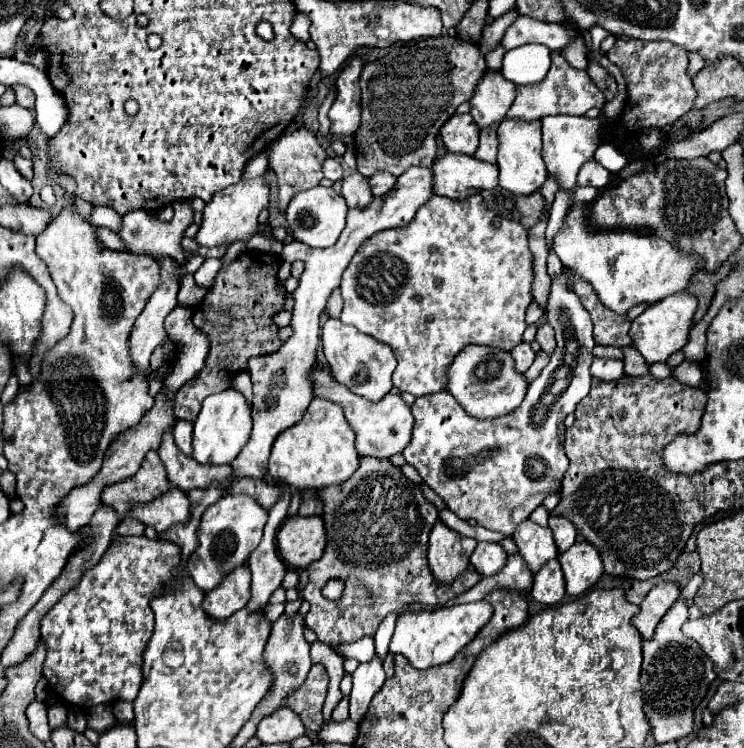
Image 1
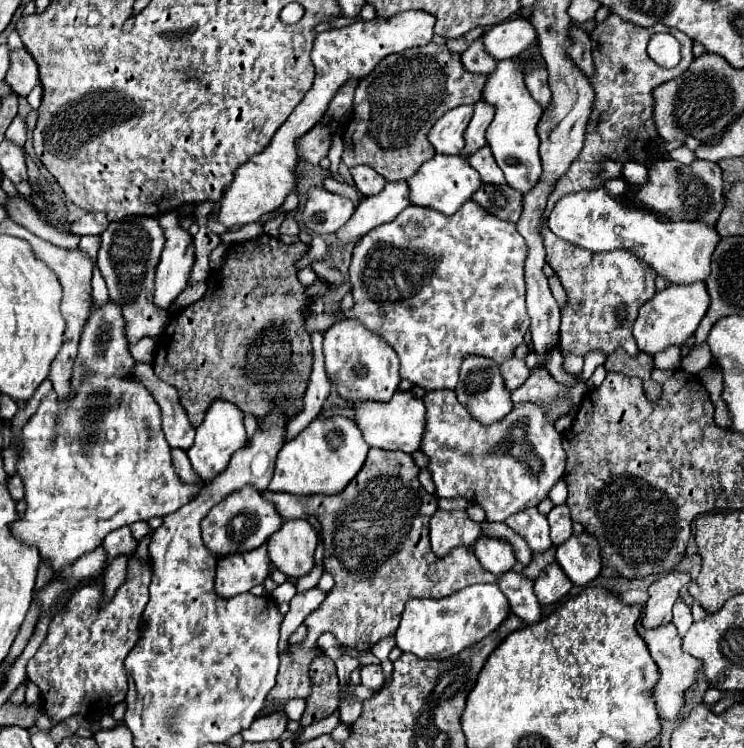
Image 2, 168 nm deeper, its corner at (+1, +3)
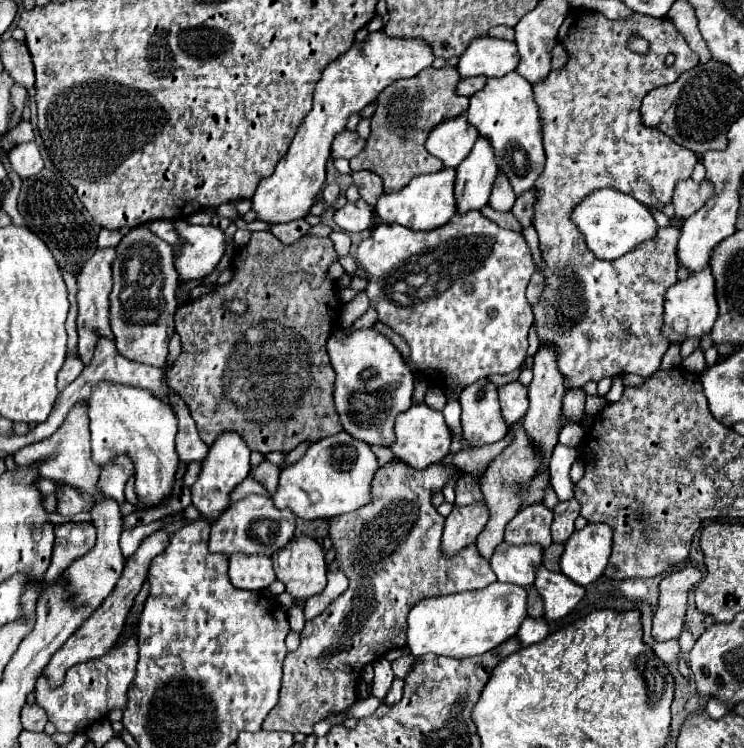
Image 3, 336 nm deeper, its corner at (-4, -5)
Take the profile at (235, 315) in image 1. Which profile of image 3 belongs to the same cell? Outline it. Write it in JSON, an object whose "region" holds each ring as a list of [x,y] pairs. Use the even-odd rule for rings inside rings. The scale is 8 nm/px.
{"region":[[[254,232],[252,242],[234,256],[234,278],[206,292],[196,302],[186,302],[176,310],[176,332],[182,338],[182,352],[166,374],[168,386],[176,390],[188,404],[200,438],[212,444],[222,432],[238,432],[250,450],[262,454],[280,450],[290,452],[300,442],[316,442],[324,436],[336,434],[342,424],[334,408],[334,380],[336,374],[326,354],[326,340],[332,330],[332,316],[328,306],[340,310],[340,300],[334,292],[334,282],[326,278],[328,266],[338,260],[330,238],[304,236],[292,246],[282,244],[274,234]],[[226,298],[242,298],[246,302],[244,314],[230,314],[224,310]],[[222,402],[232,402],[240,412],[218,412]]]}

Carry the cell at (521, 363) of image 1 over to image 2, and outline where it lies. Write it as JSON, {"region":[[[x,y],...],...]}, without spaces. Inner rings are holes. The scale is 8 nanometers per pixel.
{"region":[[[515,356],[509,358],[507,362],[503,362],[499,370],[501,370],[503,382],[505,382],[505,386],[507,386],[509,392],[513,392],[515,388],[519,388],[519,384],[523,384],[527,380],[527,376],[529,376],[529,368],[525,366],[525,362],[519,360],[519,358],[515,358]]]}

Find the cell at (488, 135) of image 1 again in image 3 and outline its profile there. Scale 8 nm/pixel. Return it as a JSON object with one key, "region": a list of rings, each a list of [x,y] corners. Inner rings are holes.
{"region":[[[498,170],[496,180],[494,180],[494,186],[492,186],[490,204],[492,204],[492,208],[496,208],[500,212],[506,212],[506,210],[512,210],[514,202],[516,202],[516,194],[514,194],[514,190],[512,190],[506,174]]]}

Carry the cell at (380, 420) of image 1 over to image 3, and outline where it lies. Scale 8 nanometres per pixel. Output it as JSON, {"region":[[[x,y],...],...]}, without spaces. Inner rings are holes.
{"region":[[[424,402],[412,404],[406,412],[398,414],[396,424],[394,424],[394,434],[396,434],[396,440],[392,442],[390,450],[394,452],[396,458],[400,458],[402,462],[406,462],[408,466],[418,468],[418,470],[422,470],[430,464],[438,464],[450,450],[450,432],[446,428],[442,412],[432,410]]]}

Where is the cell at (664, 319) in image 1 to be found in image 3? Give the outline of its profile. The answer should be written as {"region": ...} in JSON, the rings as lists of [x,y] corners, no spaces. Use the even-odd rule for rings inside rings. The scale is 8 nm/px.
{"region":[[[704,270],[704,274],[694,274],[682,282],[676,282],[666,292],[662,336],[670,344],[684,342],[686,338],[702,338],[704,334],[710,334],[716,318],[718,318],[718,304],[714,298],[714,282],[710,270]]]}

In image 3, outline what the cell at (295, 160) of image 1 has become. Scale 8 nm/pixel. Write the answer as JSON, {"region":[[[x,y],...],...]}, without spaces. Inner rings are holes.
{"region":[[[342,130],[340,134],[336,134],[336,138],[332,140],[332,158],[338,160],[338,158],[352,158],[356,156],[356,152],[360,152],[364,148],[364,140],[360,140],[356,136],[356,132],[348,132],[348,130]]]}

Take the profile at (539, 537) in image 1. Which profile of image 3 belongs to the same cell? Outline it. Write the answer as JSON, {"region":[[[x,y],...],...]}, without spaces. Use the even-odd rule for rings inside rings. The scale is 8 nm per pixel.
{"region":[[[544,504],[526,506],[506,524],[504,542],[538,544],[540,548],[548,548],[552,544],[550,526],[552,526],[552,512]]]}

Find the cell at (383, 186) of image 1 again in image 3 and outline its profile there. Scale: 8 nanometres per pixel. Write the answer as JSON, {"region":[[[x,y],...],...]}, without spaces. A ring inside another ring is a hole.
{"region":[[[366,170],[352,172],[352,178],[354,178],[354,184],[356,184],[358,190],[360,190],[362,200],[368,202],[370,206],[374,206],[376,200],[380,198],[380,194],[384,194],[384,190],[382,190],[382,180],[380,180],[380,176],[376,176],[374,172],[366,172]]]}

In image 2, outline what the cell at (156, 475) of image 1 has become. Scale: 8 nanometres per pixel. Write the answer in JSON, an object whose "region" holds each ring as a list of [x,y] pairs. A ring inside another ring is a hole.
{"region":[[[107,302],[97,310],[93,304],[91,318],[81,334],[67,406],[63,406],[63,402],[41,400],[39,410],[21,430],[25,448],[17,462],[17,474],[25,482],[27,512],[11,530],[21,542],[37,546],[41,558],[49,560],[53,572],[59,572],[79,556],[95,550],[109,532],[137,520],[149,520],[153,516],[163,518],[191,502],[203,488],[203,482],[185,484],[179,480],[171,464],[171,448],[161,432],[161,410],[157,402],[143,384],[123,378],[135,364],[127,350],[123,328],[125,320],[119,306]]]}

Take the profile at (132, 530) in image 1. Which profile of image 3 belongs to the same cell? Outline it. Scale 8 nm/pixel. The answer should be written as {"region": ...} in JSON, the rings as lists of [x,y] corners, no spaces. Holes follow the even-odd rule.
{"region":[[[158,530],[158,532],[150,534],[148,538],[144,538],[140,542],[138,550],[130,558],[126,558],[124,572],[122,572],[118,584],[114,586],[114,590],[110,592],[110,596],[100,604],[100,608],[88,620],[84,620],[84,624],[68,638],[68,642],[50,658],[44,674],[48,674],[48,678],[52,678],[52,682],[60,682],[60,678],[64,678],[64,670],[68,670],[68,666],[74,666],[78,662],[86,662],[88,658],[98,658],[100,654],[106,654],[112,648],[112,642],[116,642],[116,638],[120,636],[124,620],[134,604],[134,598],[140,592],[140,588],[148,576],[150,560],[156,554],[160,554],[166,546],[168,546],[168,534],[164,530]]]}

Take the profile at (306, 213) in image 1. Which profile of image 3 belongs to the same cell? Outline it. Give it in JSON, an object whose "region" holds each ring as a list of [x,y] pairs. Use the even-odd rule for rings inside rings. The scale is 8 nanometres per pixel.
{"region":[[[362,198],[358,202],[346,202],[334,212],[334,224],[344,232],[366,230],[374,220],[374,206],[368,206]]]}

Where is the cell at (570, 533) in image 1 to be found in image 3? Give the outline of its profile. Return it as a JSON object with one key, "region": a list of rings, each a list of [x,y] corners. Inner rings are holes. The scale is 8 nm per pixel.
{"region":[[[576,498],[568,502],[560,502],[554,510],[554,522],[552,522],[552,540],[556,544],[564,544],[572,532],[574,532],[574,520],[580,514],[580,504]]]}

